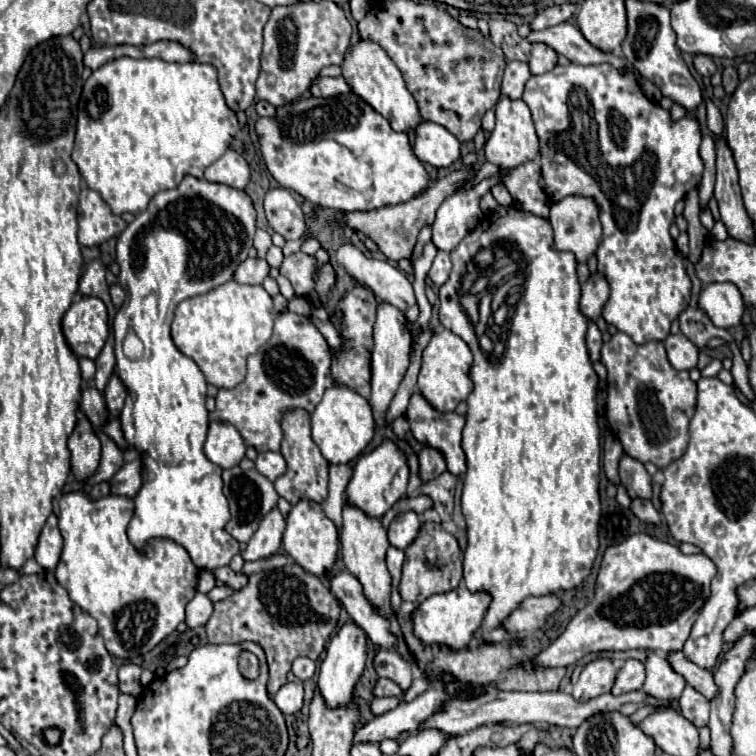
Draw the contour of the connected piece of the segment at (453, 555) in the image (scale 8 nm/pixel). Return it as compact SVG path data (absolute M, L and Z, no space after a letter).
M435 522L423 524L413 544L405 548L403 574L399 580L401 598L413 604L421 604L425 598L433 594L455 590L461 580L463 580L463 552L457 544L457 538L449 534L441 524L435 524Z

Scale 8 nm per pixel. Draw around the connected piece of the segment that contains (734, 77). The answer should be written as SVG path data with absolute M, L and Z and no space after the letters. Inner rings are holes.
M733 66L725 68L725 70L723 70L723 88L725 88L725 92L727 92L727 94L733 94L733 90L737 88L737 84L739 84L739 74L737 74L737 70L735 70Z

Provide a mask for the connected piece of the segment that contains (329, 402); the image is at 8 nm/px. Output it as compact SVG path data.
M331 386L323 394L319 406L311 412L311 436L313 442L321 448L321 454L331 464L349 464L353 462L375 434L375 422L369 402L359 396L355 390L345 386Z

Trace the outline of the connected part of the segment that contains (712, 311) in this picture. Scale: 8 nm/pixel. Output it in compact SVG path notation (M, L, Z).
M707 284L699 294L699 308L711 318L719 328L731 328L741 324L743 300L735 284Z

